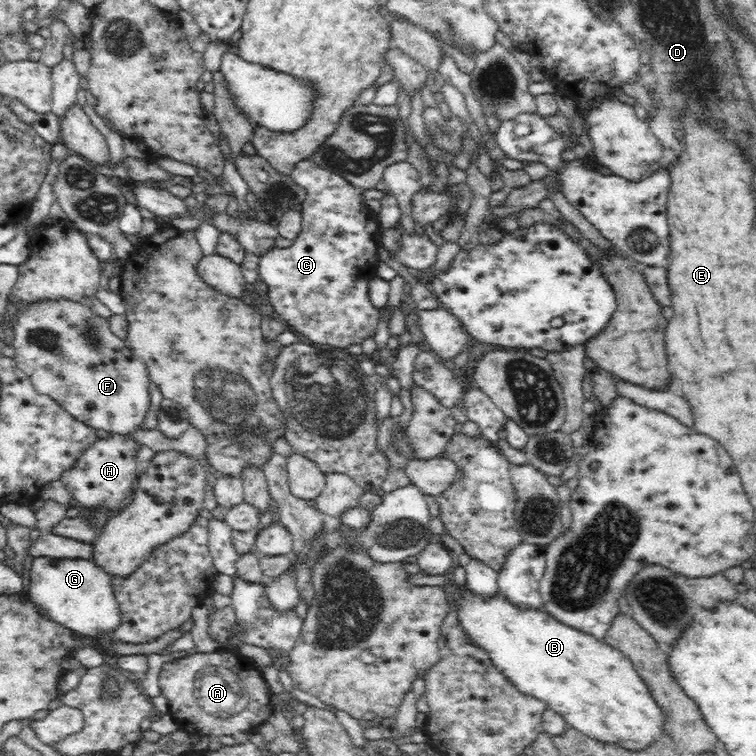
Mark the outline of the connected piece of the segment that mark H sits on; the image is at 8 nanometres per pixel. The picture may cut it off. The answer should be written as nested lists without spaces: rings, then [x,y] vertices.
[[[110,433],[106,437],[97,438],[83,451],[78,462],[63,472],[60,480],[82,507],[118,512],[122,509],[121,504],[132,490],[136,482],[136,474],[142,467],[141,461],[136,457],[138,449],[139,444],[131,433]]]

